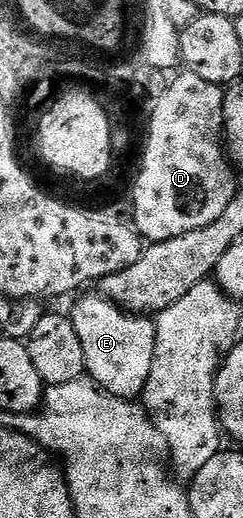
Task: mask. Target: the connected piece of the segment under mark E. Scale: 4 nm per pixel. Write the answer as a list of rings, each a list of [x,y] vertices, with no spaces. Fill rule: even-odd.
[[[83,294],[69,319],[74,322],[80,345],[84,345],[86,375],[103,391],[121,399],[137,400],[146,387],[156,349],[155,320],[142,313],[123,311],[121,307],[102,298],[101,294]]]

